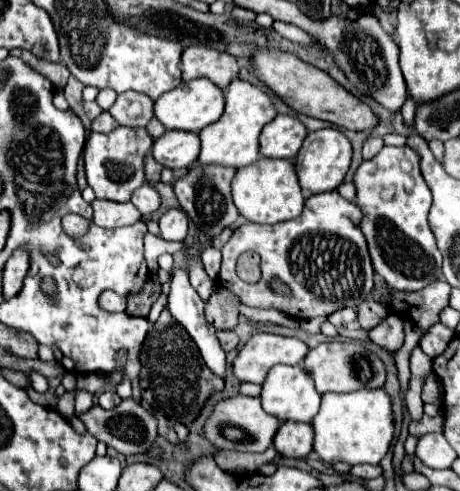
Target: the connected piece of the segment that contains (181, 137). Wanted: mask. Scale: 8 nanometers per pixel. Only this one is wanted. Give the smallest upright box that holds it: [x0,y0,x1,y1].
[152,131,200,169]

